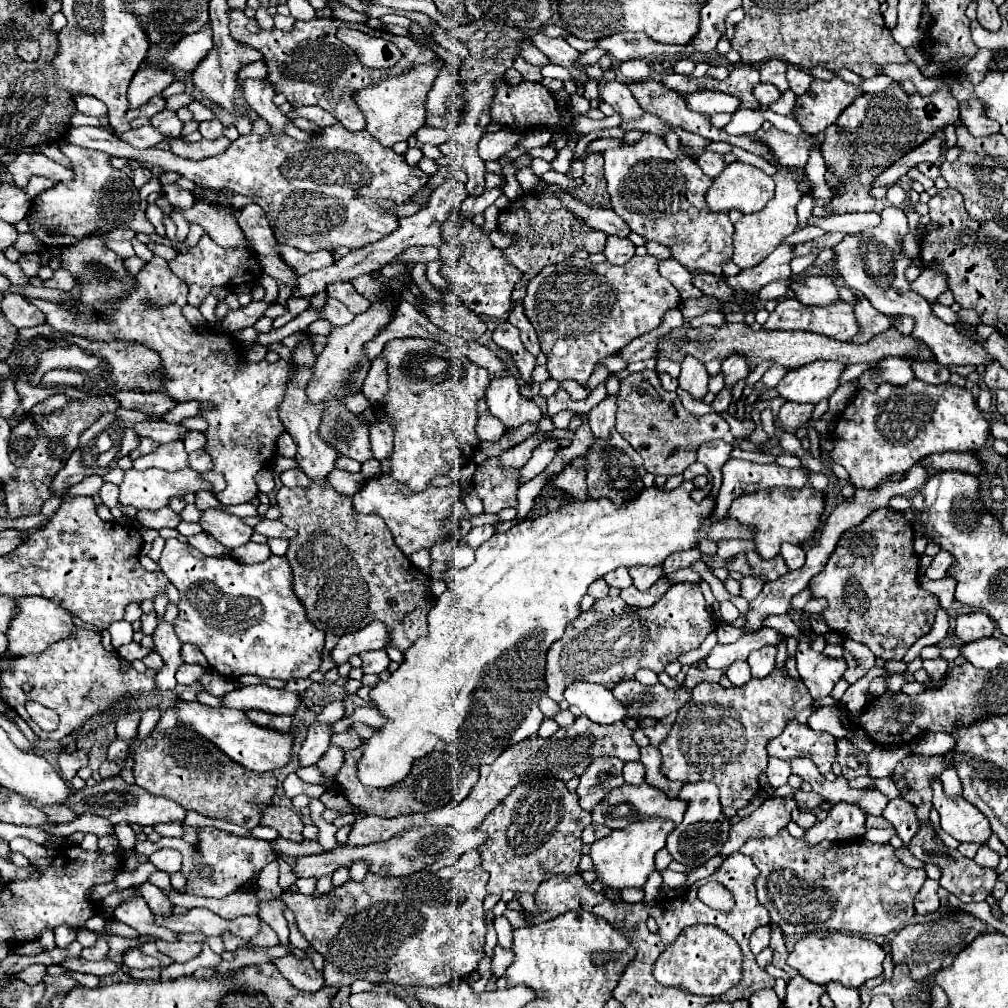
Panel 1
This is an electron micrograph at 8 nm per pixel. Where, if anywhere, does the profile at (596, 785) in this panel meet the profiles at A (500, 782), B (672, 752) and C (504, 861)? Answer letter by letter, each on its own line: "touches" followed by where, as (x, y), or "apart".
A: touches (602, 757)
B: apart
C: touches (579, 803)

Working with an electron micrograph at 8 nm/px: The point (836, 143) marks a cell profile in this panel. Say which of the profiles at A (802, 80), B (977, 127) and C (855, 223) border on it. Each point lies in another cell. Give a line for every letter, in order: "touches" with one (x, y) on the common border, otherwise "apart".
A: apart
B: touches (958, 111)
C: touches (853, 212)

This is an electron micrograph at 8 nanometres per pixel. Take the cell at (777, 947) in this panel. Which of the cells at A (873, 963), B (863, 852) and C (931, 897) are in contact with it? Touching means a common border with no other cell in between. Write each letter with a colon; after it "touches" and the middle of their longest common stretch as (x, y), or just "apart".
A: touches (788, 964)
B: touches (778, 926)
C: apart

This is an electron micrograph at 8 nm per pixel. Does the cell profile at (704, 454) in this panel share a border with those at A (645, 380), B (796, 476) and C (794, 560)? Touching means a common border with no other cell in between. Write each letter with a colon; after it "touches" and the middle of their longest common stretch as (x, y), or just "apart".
A: touches (710, 440)
B: touches (722, 468)
C: apart

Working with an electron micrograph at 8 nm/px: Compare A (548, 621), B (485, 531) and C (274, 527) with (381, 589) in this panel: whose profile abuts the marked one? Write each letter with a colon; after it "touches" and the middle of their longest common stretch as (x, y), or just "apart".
A: touches (427, 629)
B: apart
C: touches (289, 528)

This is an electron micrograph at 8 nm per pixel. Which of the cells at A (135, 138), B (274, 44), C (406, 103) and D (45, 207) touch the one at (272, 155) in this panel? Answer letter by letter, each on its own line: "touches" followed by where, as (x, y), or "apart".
A: touches (131, 144)
B: touches (347, 128)
C: touches (377, 138)
D: touches (88, 148)

